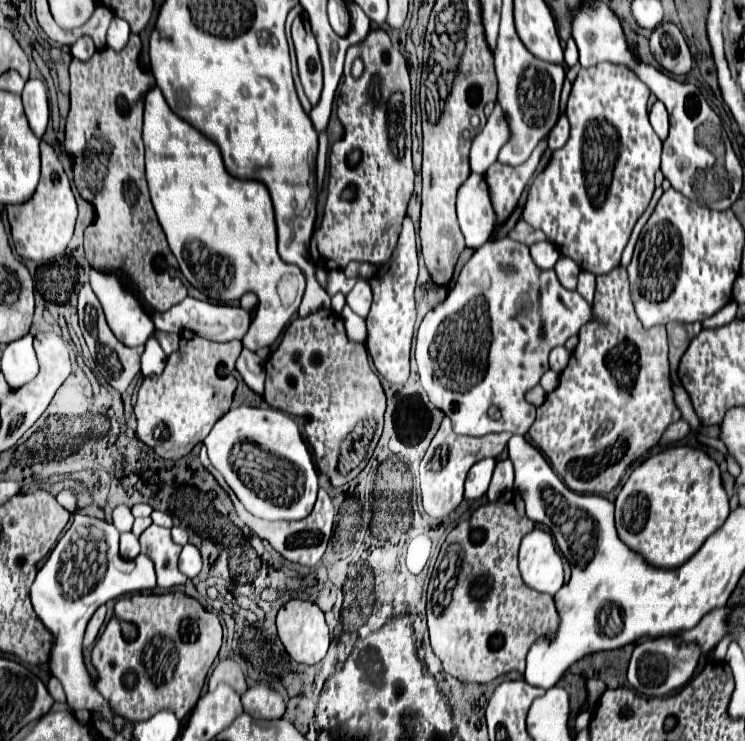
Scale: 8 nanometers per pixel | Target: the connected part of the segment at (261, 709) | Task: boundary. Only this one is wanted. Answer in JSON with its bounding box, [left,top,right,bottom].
[241,685,285,719]

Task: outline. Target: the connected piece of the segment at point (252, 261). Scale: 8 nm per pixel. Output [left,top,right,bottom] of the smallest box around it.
[143,87,305,351]

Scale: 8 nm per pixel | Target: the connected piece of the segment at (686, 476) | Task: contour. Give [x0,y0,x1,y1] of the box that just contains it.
[615,447,729,569]

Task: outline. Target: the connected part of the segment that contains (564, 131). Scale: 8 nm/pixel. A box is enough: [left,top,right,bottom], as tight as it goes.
[549,115,569,151]

